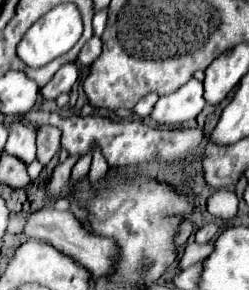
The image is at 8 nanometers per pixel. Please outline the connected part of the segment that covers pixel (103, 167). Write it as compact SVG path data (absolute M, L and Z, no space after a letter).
M94 146L91 155L92 164L90 166L88 177L91 182L96 182L106 175L109 169L109 165L107 164L104 156L102 155L99 147Z

